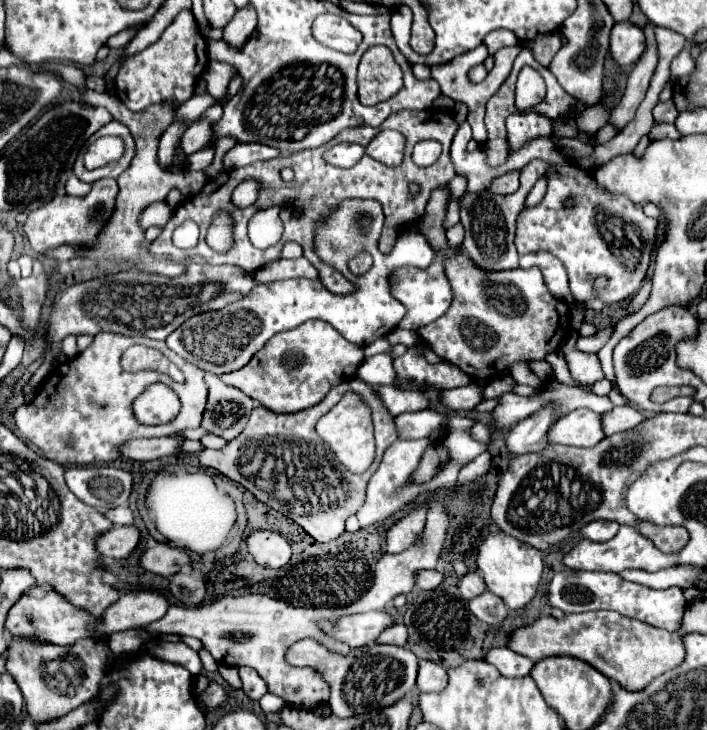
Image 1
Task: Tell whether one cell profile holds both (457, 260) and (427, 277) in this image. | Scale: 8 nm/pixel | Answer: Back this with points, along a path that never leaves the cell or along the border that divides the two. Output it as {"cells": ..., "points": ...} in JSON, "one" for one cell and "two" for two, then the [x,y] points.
{"cells":"two","points":[[419,331],[426,324],[439,320],[451,308],[453,302],[452,287],[447,275],[447,268],[445,267],[447,252],[443,250],[436,252]]}

